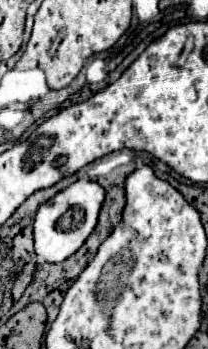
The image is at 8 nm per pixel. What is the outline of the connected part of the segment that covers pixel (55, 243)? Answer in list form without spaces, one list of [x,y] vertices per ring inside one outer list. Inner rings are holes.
[[[75,181],[65,191],[57,193],[53,199],[43,203],[37,211],[33,223],[35,237],[35,253],[47,263],[61,263],[71,257],[93,233],[95,221],[99,217],[99,209],[103,207],[105,193],[99,183],[93,181]]]

